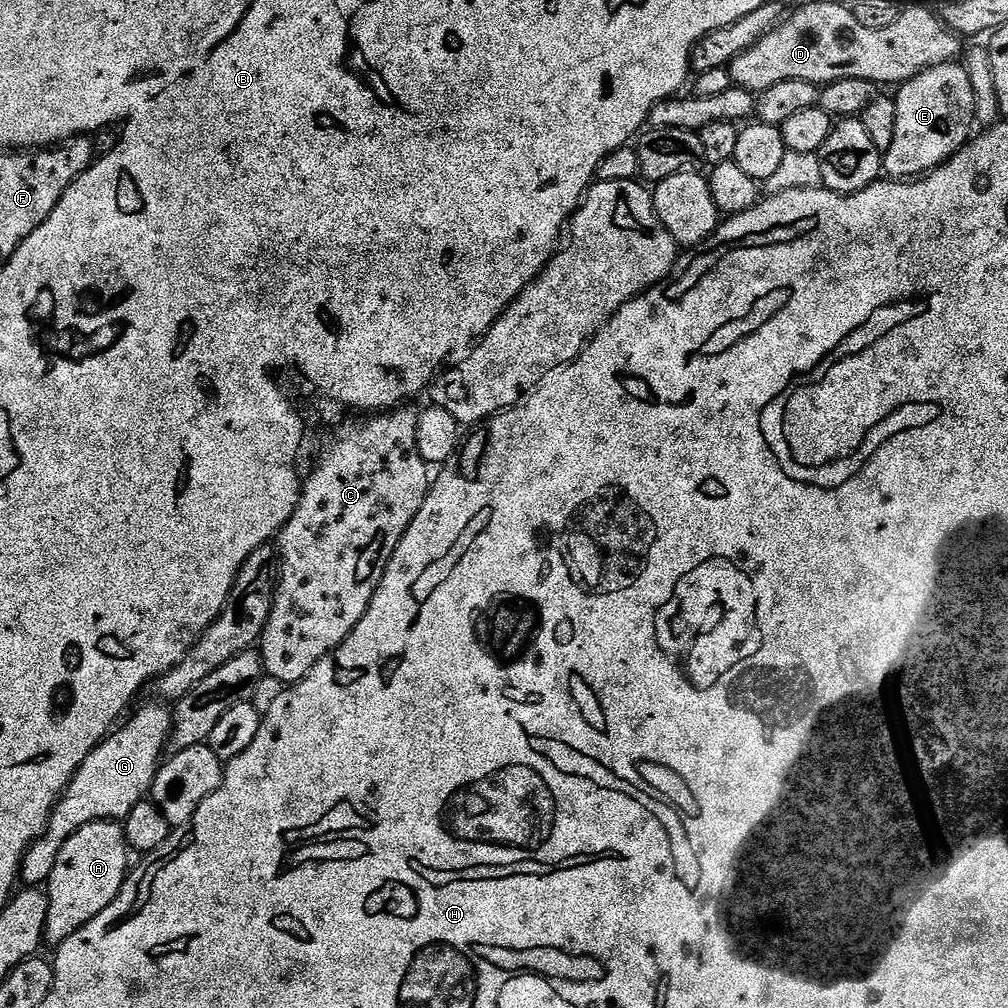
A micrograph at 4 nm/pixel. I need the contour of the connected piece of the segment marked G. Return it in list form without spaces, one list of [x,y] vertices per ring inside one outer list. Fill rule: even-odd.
[[[160,704],[138,708],[131,713],[132,721],[129,724],[121,723],[104,743],[98,745],[68,783],[68,788],[52,812],[47,832],[35,840],[30,851],[24,855],[22,880],[25,885],[47,885],[62,846],[82,826],[99,820],[122,822],[130,810],[134,810],[134,806],[138,806],[138,802],[151,793],[156,771],[160,769],[162,757],[170,744],[172,712]]]

